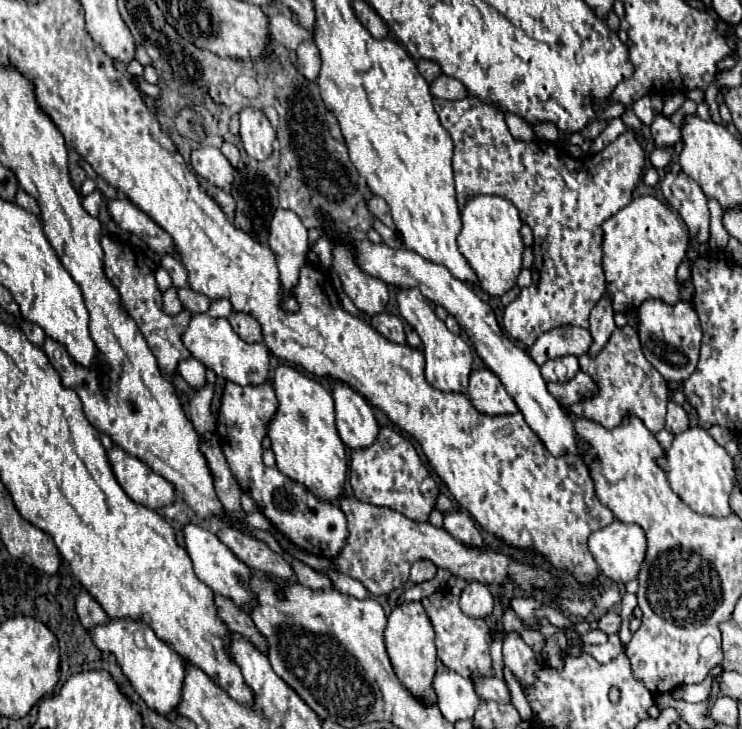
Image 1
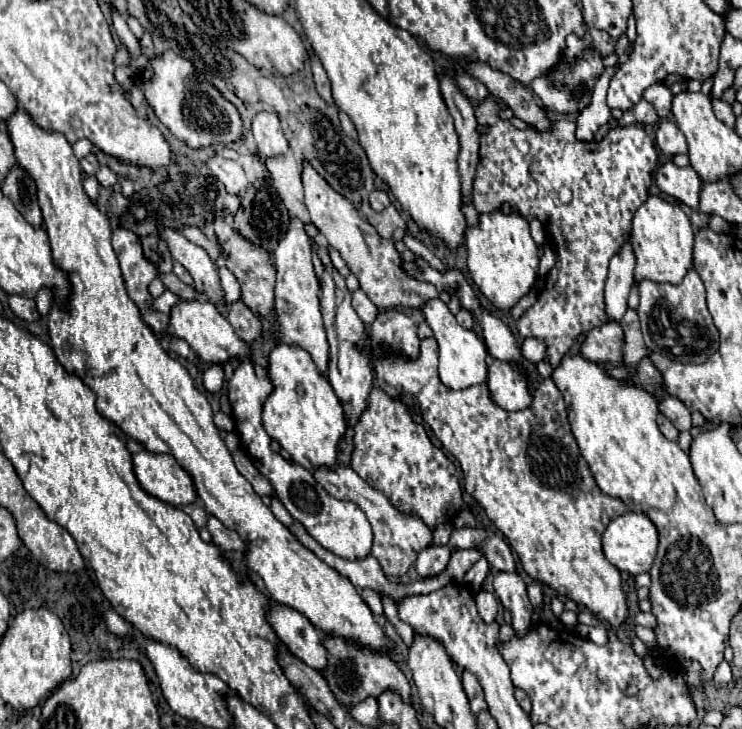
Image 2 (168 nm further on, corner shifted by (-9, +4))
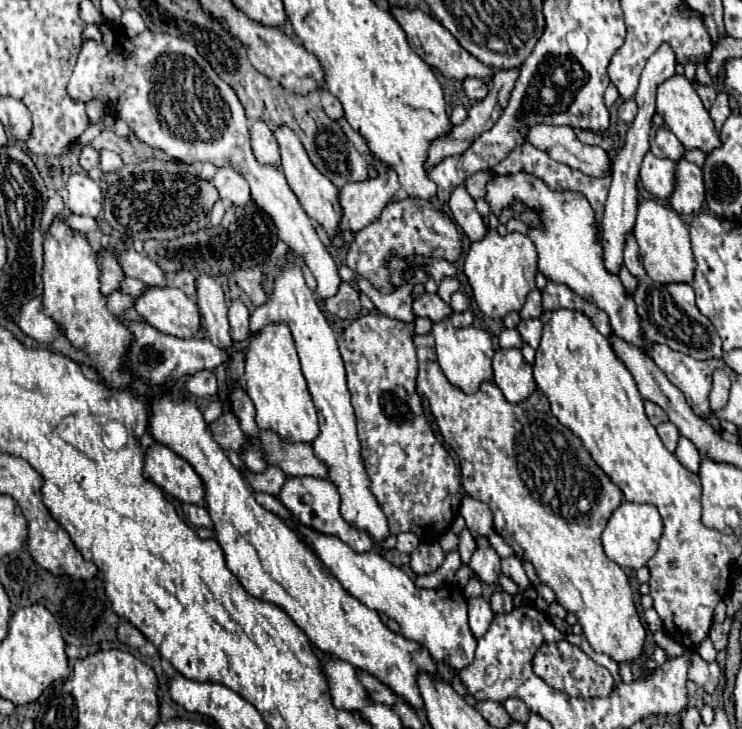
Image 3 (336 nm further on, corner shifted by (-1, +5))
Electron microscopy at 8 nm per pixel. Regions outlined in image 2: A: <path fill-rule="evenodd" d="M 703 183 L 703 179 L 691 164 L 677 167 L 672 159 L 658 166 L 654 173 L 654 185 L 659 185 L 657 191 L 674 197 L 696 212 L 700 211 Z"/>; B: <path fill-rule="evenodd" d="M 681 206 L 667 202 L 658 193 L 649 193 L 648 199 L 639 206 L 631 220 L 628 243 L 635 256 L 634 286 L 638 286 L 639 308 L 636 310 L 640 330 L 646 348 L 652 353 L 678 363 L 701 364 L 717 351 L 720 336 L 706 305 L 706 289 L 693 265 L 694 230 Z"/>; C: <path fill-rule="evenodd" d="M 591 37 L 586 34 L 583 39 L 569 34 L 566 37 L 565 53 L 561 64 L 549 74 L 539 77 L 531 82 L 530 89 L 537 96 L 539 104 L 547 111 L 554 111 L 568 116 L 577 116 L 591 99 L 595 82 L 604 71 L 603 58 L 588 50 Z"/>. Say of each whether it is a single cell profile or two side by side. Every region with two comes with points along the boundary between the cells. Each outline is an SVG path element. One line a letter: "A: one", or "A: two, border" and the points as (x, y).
A: one
B: two, border (691, 265), (682, 280), (676, 284), (644, 279), (638, 286)
C: one

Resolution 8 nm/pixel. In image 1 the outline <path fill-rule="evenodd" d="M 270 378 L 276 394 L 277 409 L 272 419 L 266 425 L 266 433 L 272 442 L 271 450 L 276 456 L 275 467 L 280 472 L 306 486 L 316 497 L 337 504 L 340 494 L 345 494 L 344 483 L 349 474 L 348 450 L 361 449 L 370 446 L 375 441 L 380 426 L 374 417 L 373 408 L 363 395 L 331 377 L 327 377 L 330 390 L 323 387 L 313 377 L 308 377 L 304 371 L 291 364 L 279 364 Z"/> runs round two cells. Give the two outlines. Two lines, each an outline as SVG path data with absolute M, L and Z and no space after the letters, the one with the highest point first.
M279 364L270 378L276 394L277 409L266 425L266 433L272 442L271 450L276 456L275 467L280 472L306 486L316 497L337 504L340 494L345 494L344 483L349 474L348 448L336 429L334 400L330 391L313 377L291 364Z
M327 377L327 382L334 400L336 429L341 441L348 450L372 445L380 426L368 400L342 381Z

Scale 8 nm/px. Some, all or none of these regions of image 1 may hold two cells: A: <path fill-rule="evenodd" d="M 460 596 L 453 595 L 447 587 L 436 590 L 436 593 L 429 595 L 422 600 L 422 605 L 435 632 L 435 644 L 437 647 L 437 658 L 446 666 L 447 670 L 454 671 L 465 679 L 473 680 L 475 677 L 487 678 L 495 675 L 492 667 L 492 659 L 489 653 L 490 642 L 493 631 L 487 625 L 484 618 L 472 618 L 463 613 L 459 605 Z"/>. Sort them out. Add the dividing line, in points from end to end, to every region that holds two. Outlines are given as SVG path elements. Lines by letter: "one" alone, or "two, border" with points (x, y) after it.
A: one

